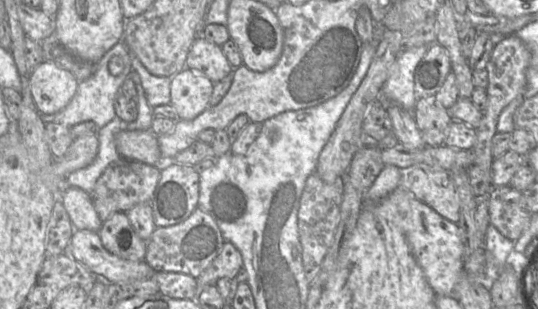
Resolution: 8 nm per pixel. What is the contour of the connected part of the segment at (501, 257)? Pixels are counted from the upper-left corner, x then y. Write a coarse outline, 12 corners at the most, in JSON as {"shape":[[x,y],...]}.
{"shape":[[493,225],[485,232],[483,284],[490,289],[515,242]]}

